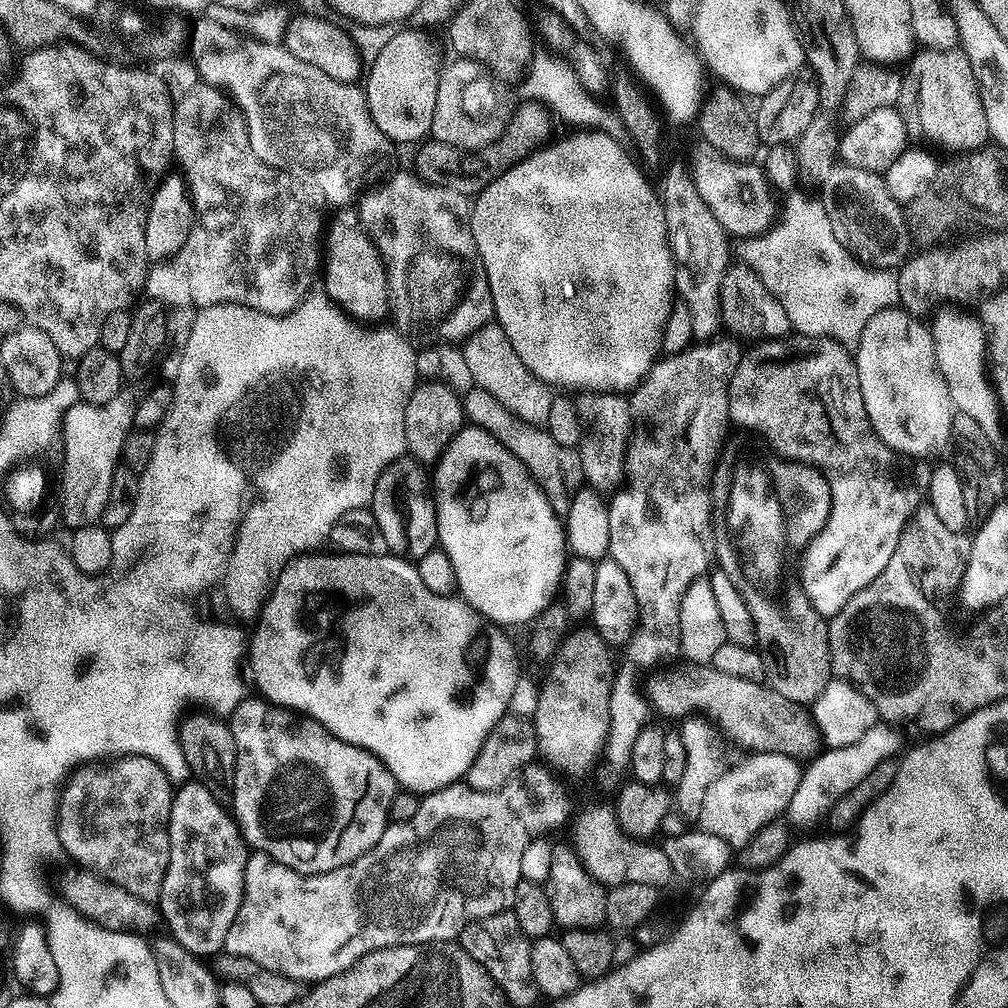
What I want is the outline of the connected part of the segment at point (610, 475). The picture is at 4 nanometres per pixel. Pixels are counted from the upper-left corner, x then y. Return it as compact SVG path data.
M581 391L575 397L578 418L582 418L584 439L578 449L584 479L597 490L612 490L624 479L624 456L628 452L628 437L632 431L632 415L628 396L618 392Z

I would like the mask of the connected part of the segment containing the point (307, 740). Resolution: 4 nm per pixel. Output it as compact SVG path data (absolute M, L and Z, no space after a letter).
M262 698L255 699L241 700L230 717L230 727L234 734L234 746L236 747L236 777L232 787L230 808L234 813L236 823L240 825L240 833L244 835L245 841L255 851L265 852L270 858L282 862L282 866L290 866L290 870L298 870L304 876L333 872L358 858L362 858L362 854L369 852L380 841L390 823L392 803L396 797L398 785L388 767L377 756L367 752L365 748L359 748L350 742L342 742L342 738L330 734L330 730L326 730L316 720L300 718L296 724L298 716L295 711L279 708L277 704L270 704Z

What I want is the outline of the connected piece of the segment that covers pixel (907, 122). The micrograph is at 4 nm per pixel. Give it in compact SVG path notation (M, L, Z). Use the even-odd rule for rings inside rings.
M926 48L917 51L915 55L911 57L910 63L907 67L908 66L909 73L907 72L907 76L904 79L904 86L902 88L902 94L900 95L898 111L904 118L904 125L908 128L909 137L916 138L916 136L925 136L928 140L937 140L938 143L945 144L946 147L953 148L954 151L960 152L956 154L967 154L976 151L977 148L985 147L990 140L986 124L986 113L982 108L982 98L979 96L979 86L975 82L974 72L971 69L970 61L964 51L956 48L950 50L930 50L929 48Z

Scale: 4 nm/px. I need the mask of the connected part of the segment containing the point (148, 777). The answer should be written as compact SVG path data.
M118 756L105 759L103 762L85 762L68 772L62 787L58 792L56 801L56 833L60 839L61 849L73 856L75 863L81 868L87 868L89 872L97 872L102 878L122 886L122 890L130 890L130 894L142 898L146 902L156 904L162 894L162 878L166 878L166 866L170 862L170 834L168 823L170 822L170 806L174 795L173 781L167 774L148 756Z

